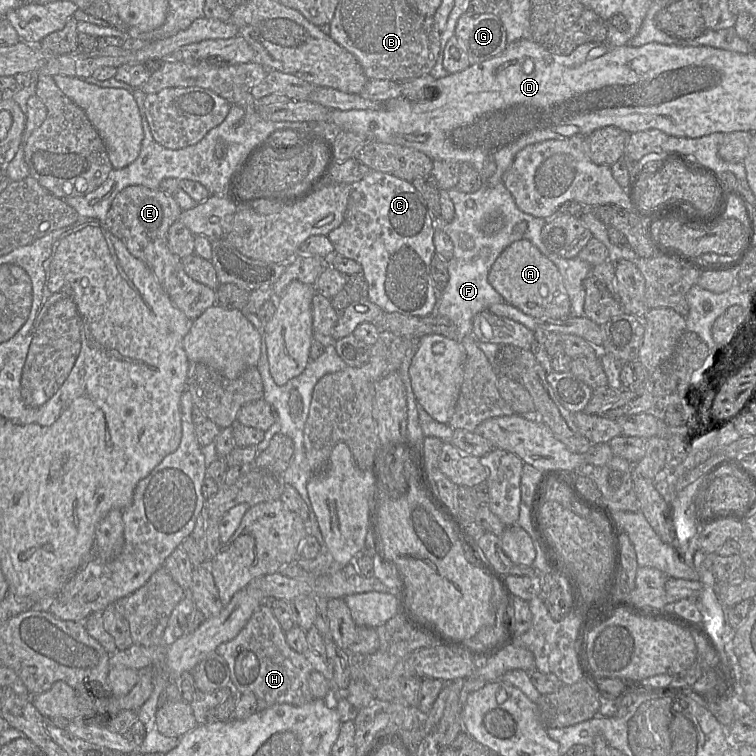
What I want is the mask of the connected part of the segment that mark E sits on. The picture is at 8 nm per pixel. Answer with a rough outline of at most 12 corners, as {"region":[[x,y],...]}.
{"region":[[129,186],[104,225],[195,320],[216,291],[190,278],[168,247],[182,209]]}

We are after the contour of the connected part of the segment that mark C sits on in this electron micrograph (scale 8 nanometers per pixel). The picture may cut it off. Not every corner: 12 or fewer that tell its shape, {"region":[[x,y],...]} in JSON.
{"region":[[372,170],[327,236],[369,301],[426,317],[436,221],[411,182]]}

